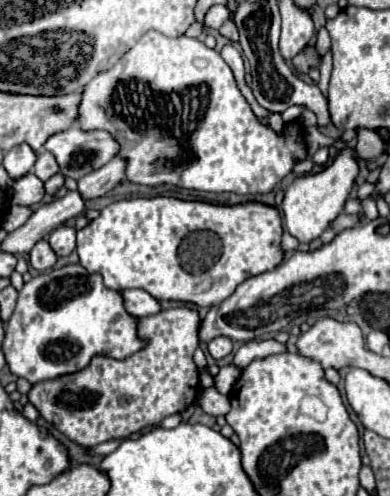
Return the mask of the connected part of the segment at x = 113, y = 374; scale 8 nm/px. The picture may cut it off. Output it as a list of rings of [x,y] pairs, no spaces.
[[[185,306],[167,308],[153,316],[139,318],[137,336],[145,342],[143,350],[123,360],[115,360],[111,356],[93,356],[89,366],[79,372],[63,374],[53,380],[43,380],[39,384],[33,384],[27,398],[49,424],[53,424],[63,436],[67,436],[71,442],[83,448],[97,446],[107,440],[129,438],[131,434],[143,428],[157,426],[163,422],[163,418],[183,412],[189,404],[193,404],[199,392],[199,370],[193,362],[193,352],[199,346],[199,340],[197,340],[199,322],[201,322],[199,312]]]

